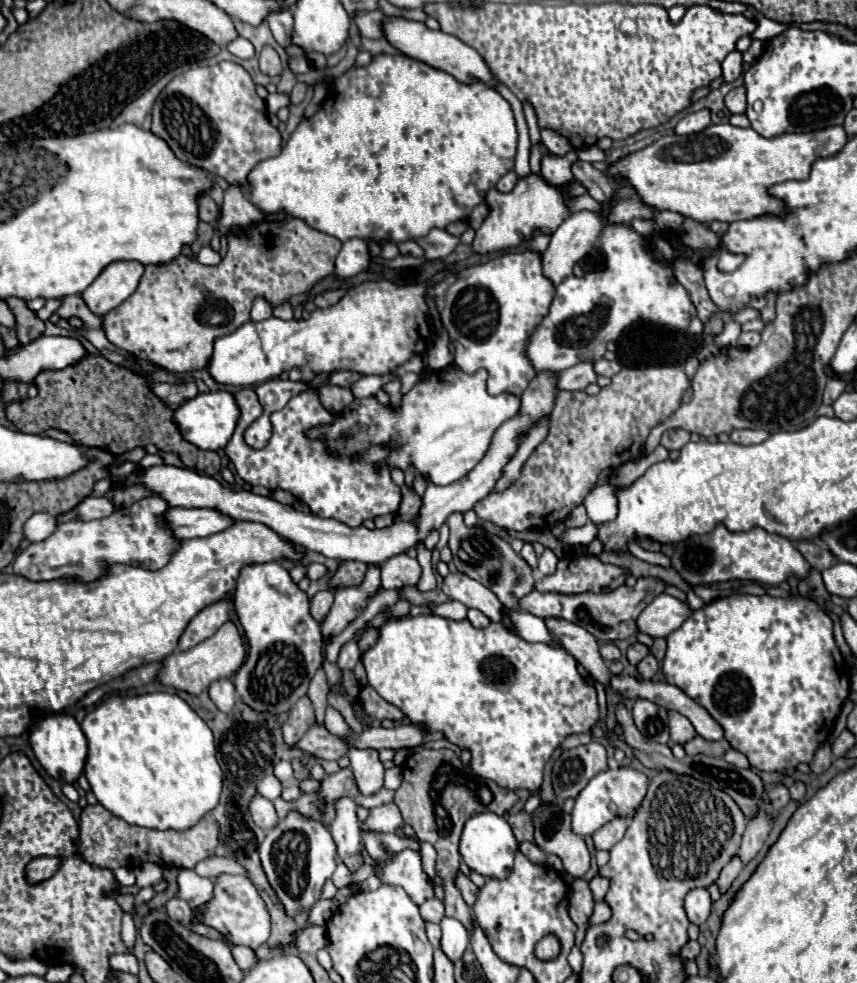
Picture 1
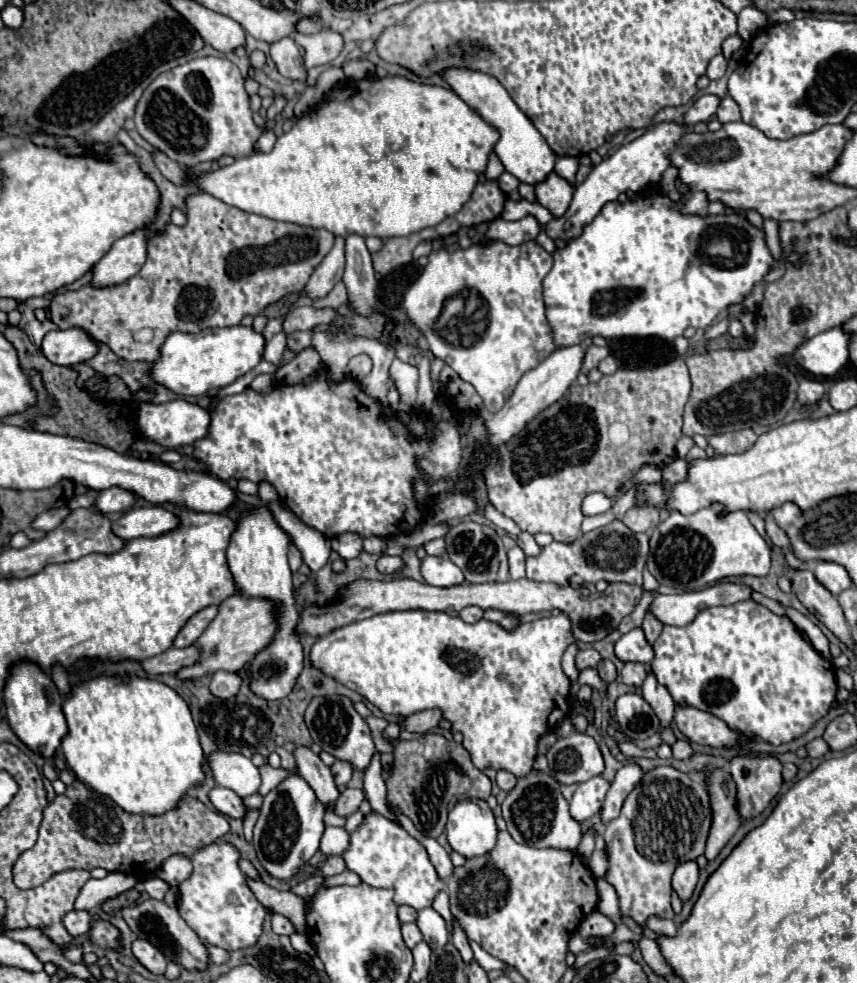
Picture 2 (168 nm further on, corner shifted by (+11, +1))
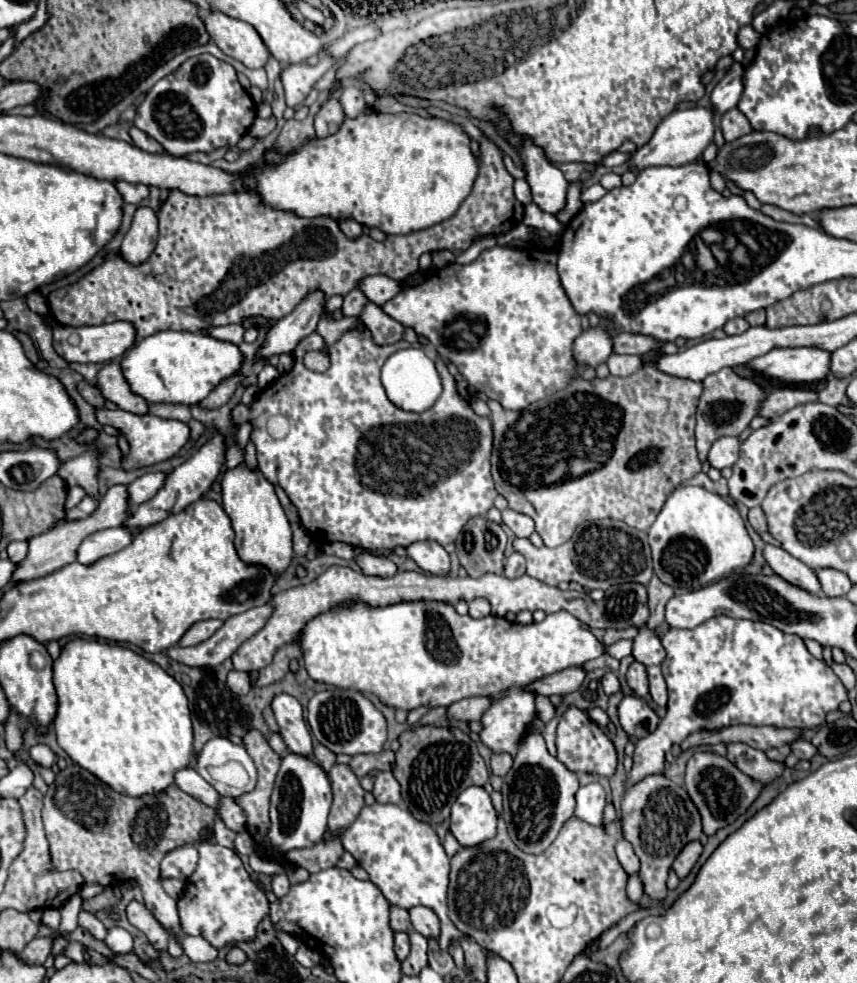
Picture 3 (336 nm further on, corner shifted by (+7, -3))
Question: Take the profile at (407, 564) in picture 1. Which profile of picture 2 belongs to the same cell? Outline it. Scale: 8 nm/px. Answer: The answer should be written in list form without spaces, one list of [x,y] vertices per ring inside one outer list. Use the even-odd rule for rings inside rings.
[[[383,554],[377,560],[377,570],[381,574],[395,574],[395,572],[399,572],[403,568],[405,568],[405,562],[403,562],[401,556],[387,556],[387,554]]]

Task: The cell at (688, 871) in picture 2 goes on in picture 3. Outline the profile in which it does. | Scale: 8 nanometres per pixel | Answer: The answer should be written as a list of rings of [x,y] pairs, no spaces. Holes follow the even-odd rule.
[[[695,840],[695,842],[689,842],[689,844],[677,854],[677,858],[675,858],[675,862],[673,862],[673,870],[677,872],[679,878],[685,878],[685,876],[689,874],[689,870],[691,870],[693,864],[697,862],[701,850],[703,850],[701,842]]]

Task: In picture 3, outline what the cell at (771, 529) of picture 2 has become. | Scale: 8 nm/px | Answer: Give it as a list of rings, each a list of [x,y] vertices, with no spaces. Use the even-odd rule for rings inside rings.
[[[755,506],[755,508],[749,508],[747,520],[749,520],[749,524],[751,524],[755,530],[767,532],[767,528],[765,528],[765,514],[761,512],[761,508],[759,508],[759,506]]]

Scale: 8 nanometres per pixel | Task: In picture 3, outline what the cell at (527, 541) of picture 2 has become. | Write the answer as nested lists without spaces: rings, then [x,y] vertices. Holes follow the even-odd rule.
[[[505,508],[503,510],[503,522],[513,530],[515,536],[519,538],[529,538],[529,534],[535,530],[535,524],[533,520],[527,516],[527,514],[521,514],[517,510],[511,510],[511,508]]]

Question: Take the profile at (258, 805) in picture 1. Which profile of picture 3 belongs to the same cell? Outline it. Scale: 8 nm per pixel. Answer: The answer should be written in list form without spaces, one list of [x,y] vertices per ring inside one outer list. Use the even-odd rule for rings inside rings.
[[[191,768],[179,770],[179,772],[175,774],[175,784],[177,784],[183,792],[191,794],[195,800],[201,800],[203,804],[207,804],[207,806],[211,806],[211,808],[217,808],[217,804],[219,804],[219,794],[217,794],[217,790],[215,790],[211,784],[207,784],[195,770],[191,770]]]

